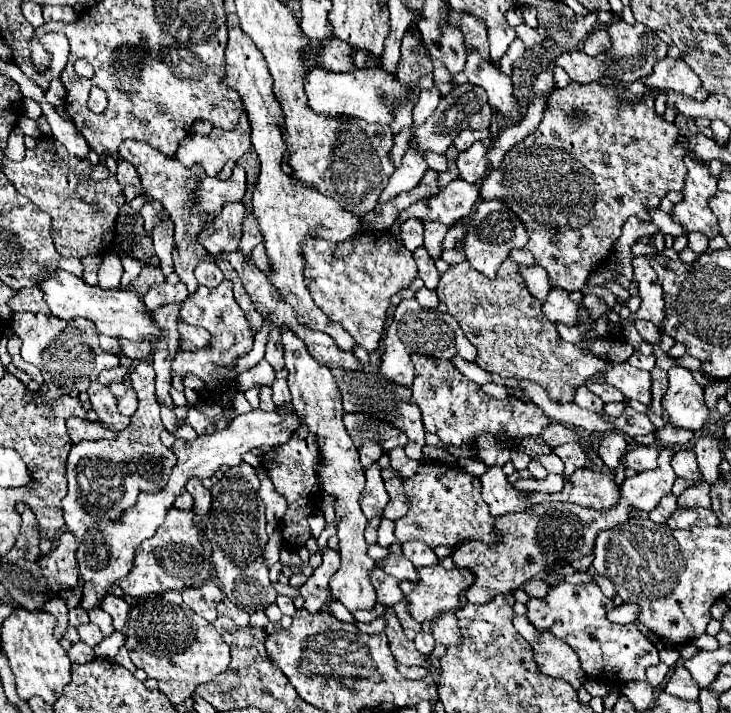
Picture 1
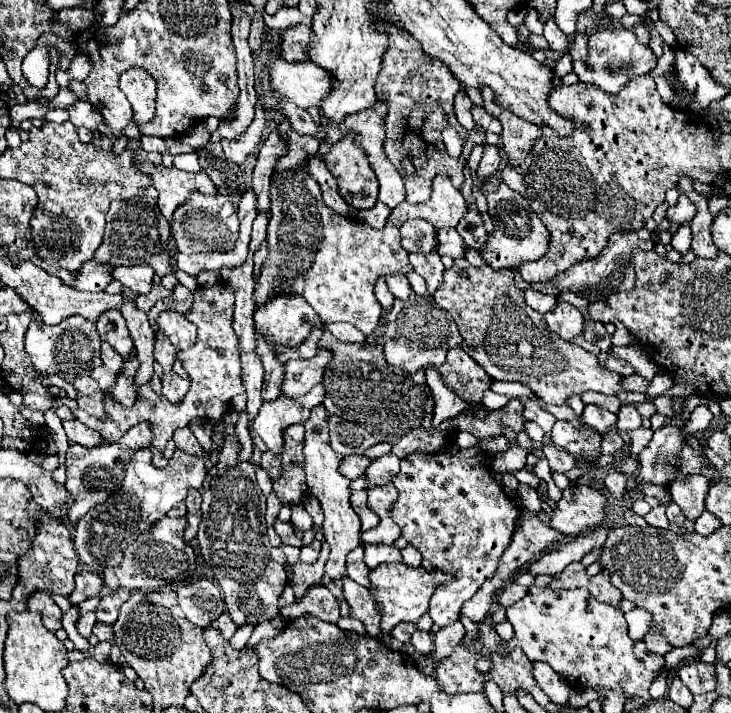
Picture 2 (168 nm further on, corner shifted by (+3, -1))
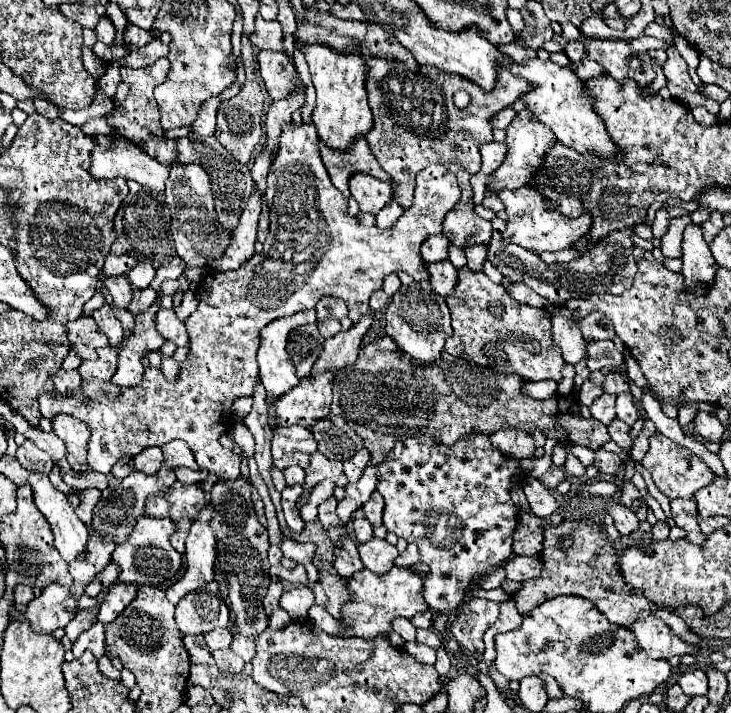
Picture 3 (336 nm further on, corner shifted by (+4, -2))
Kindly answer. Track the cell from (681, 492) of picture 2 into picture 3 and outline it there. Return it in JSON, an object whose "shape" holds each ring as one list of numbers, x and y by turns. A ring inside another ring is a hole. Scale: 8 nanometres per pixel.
{"shape":[[673,500,671,502,671,516,679,528,687,532,687,540,701,546,705,544,707,536,699,530,697,524,697,504,693,500]]}

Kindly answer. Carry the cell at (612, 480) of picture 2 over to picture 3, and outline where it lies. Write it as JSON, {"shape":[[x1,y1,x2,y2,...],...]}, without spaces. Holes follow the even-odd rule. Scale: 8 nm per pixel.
{"shape":[[615,504,615,506,611,506,609,514,611,514,613,520,615,520,615,528,617,528,623,536,629,536,631,532,635,532,635,530,639,528,639,520,637,520,635,512,629,510,629,508,625,508,625,506,617,506,617,504]]}

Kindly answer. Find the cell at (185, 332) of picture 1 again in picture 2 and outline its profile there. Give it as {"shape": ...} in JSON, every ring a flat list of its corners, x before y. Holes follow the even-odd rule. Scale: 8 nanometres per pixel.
{"shape":[[164,311,158,317,158,325,160,325,162,333,168,337,168,341,176,349,188,349,196,341,196,327,194,327,194,323,190,323,182,313]]}

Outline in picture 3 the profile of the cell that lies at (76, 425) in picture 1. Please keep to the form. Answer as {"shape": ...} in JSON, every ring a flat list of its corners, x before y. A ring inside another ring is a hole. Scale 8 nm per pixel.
{"shape":[[59,414,53,418,53,432,65,442,67,448,67,462,75,472,87,472,87,440,89,440,89,428,85,428,83,422,69,418,65,414]]}

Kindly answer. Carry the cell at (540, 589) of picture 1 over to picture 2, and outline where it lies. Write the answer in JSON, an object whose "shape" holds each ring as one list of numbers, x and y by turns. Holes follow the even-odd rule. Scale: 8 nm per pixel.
{"shape":[[510,583,504,587,504,591,500,591,500,597,498,597,498,605,504,605,504,607,510,607,512,603,516,603,518,599,526,597,528,595,528,589,518,585,518,583]]}

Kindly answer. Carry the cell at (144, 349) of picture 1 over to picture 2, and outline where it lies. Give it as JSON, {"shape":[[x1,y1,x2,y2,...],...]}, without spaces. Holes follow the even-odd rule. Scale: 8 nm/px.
{"shape":[[106,311,98,319,98,333,102,341,108,341,124,359,130,359,134,351,134,343,130,339,130,331,120,311]]}

